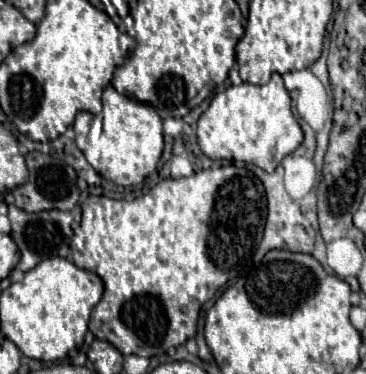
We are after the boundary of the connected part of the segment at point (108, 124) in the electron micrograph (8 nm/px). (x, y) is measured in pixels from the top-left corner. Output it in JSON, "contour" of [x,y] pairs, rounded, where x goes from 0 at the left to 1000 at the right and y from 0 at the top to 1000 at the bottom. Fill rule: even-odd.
{"contour":[[[309,227],[281,243],[279,313],[221,297],[205,318],[205,382],[221,398],[240,436],[276,473],[320,495],[374,495],[413,468],[445,409],[445,345],[440,313],[413,281],[385,281],[347,254],[331,254]]]}

